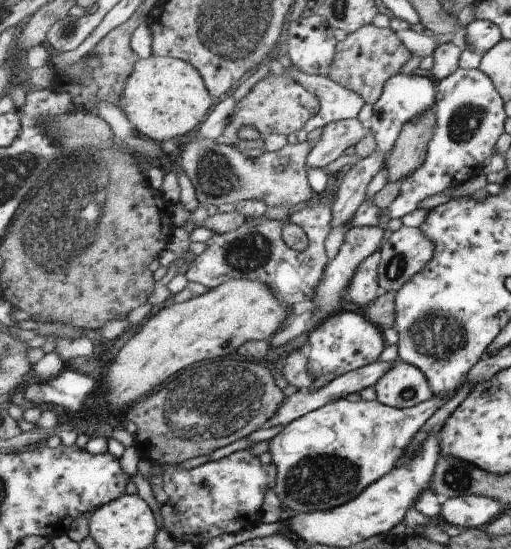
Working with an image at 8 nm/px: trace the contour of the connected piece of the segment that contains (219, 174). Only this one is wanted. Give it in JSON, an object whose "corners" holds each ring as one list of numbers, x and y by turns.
{"corners":[[197,131,185,135,178,155,180,166,196,188,196,198,201,205,218,207,236,205,244,200,264,200,268,207,287,206,294,212,314,198,314,188,308,182,306,170,306,158,314,148,310,142,288,144,276,152,261,151,257,158,250,158,230,145,200,139,197,135]]}

